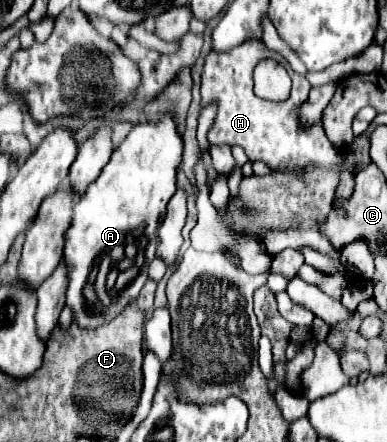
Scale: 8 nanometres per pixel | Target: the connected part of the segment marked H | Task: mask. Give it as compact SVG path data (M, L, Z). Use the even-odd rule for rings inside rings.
M245 41L245 45L237 45L231 51L225 53L209 53L205 59L205 67L201 73L201 109L207 105L215 103L217 105L217 115L213 119L213 125L207 133L209 143L229 143L229 145L239 145L245 149L247 157L251 161L265 161L271 165L275 171L283 173L305 173L309 165L319 165L319 167L341 167L341 181L335 191L335 199L345 199L353 193L353 177L349 169L345 169L347 155L343 149L337 149L329 137L325 137L325 131L321 125L315 125L307 129L305 133L297 133L297 117L295 109L297 105L309 95L309 81L295 73L291 65L287 63L285 57L281 57L277 51L267 49L263 41ZM261 59L275 59L285 65L289 77L293 79L293 89L289 99L285 101L267 101L261 99L253 93L253 69Z

